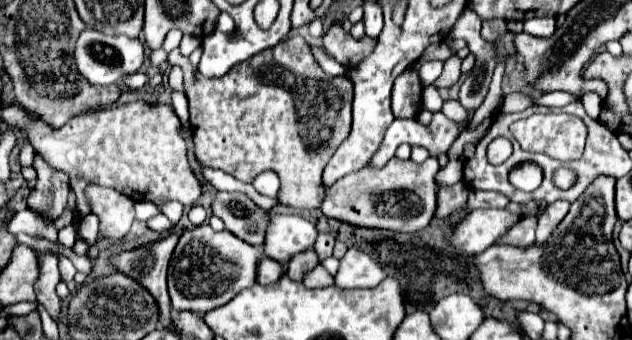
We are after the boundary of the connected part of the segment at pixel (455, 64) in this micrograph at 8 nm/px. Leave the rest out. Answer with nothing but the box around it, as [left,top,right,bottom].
[433,54,461,88]

